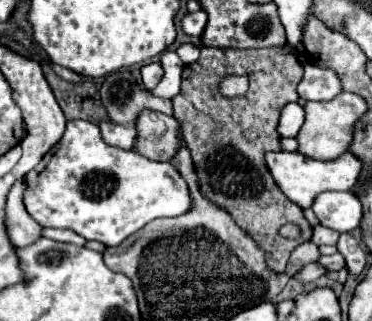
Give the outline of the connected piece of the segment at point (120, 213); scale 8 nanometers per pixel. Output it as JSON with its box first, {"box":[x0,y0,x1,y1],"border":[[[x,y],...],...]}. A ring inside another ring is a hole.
{"box":[25,119,191,247],"border":[[[81,119],[67,123],[67,131],[61,141],[47,153],[47,159],[41,159],[41,163],[27,175],[27,185],[25,207],[35,221],[43,227],[71,229],[81,237],[99,241],[107,247],[119,245],[123,239],[157,217],[177,217],[191,209],[191,193],[187,183],[171,163],[151,161],[133,149],[125,151],[109,147],[101,137],[99,127]]]}

